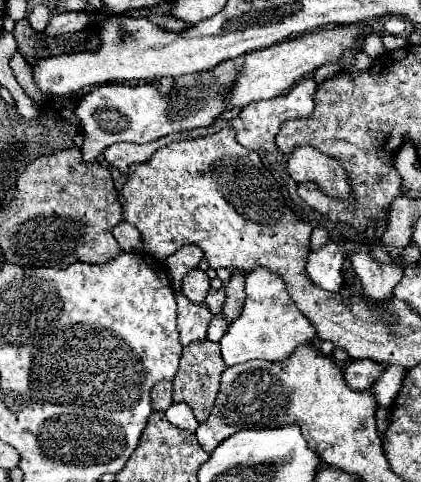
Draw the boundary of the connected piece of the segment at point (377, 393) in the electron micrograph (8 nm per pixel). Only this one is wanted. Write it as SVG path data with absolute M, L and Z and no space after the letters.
M389 366L381 372L377 382L373 382L373 386L369 388L369 392L377 402L377 408L389 408L393 404L401 388L403 376L405 376L405 368L399 368L399 366Z

